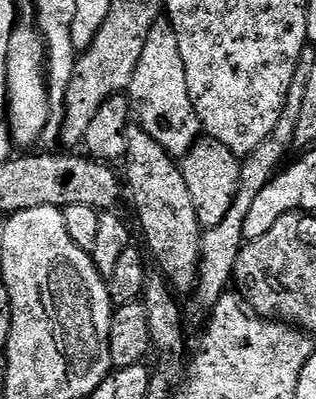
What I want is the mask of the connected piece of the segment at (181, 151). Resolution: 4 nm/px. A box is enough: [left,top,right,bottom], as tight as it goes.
[130,19,202,159]

